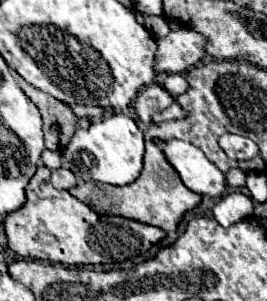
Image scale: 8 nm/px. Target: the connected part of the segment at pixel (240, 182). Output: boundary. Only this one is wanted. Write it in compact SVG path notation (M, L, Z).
M230 168L226 172L226 182L232 188L244 188L244 184L246 184L246 172L242 172L240 168Z

